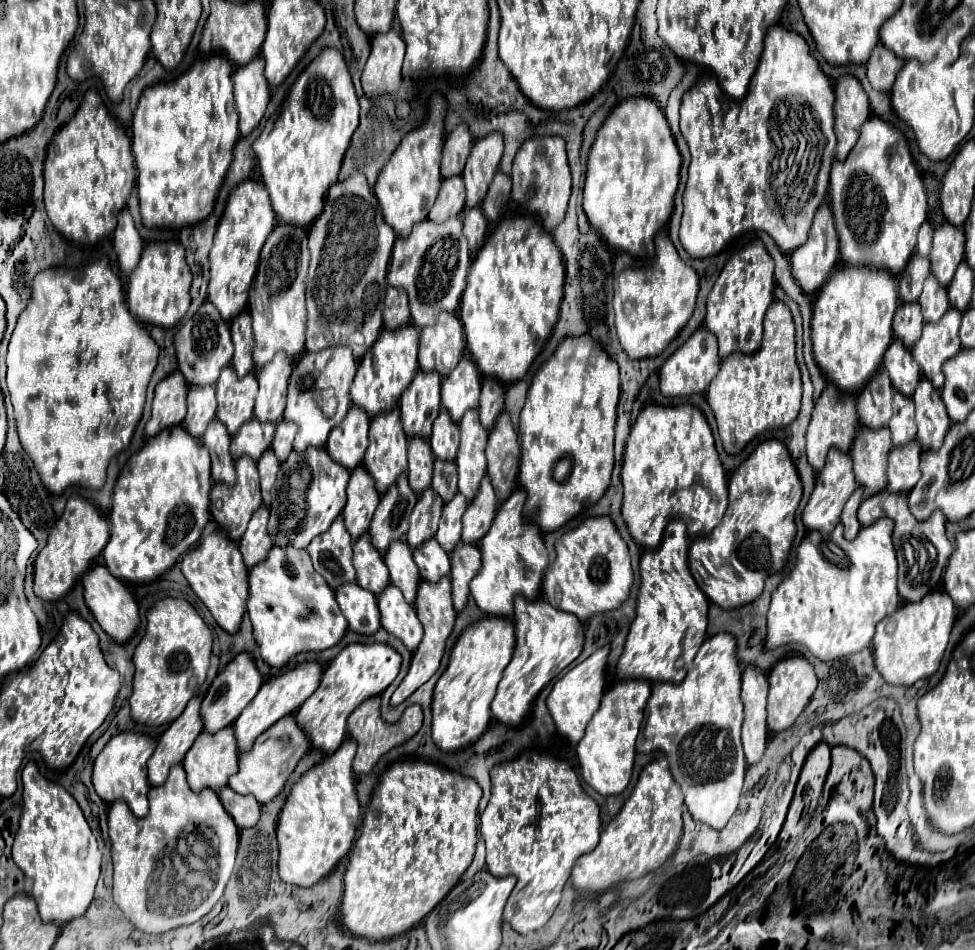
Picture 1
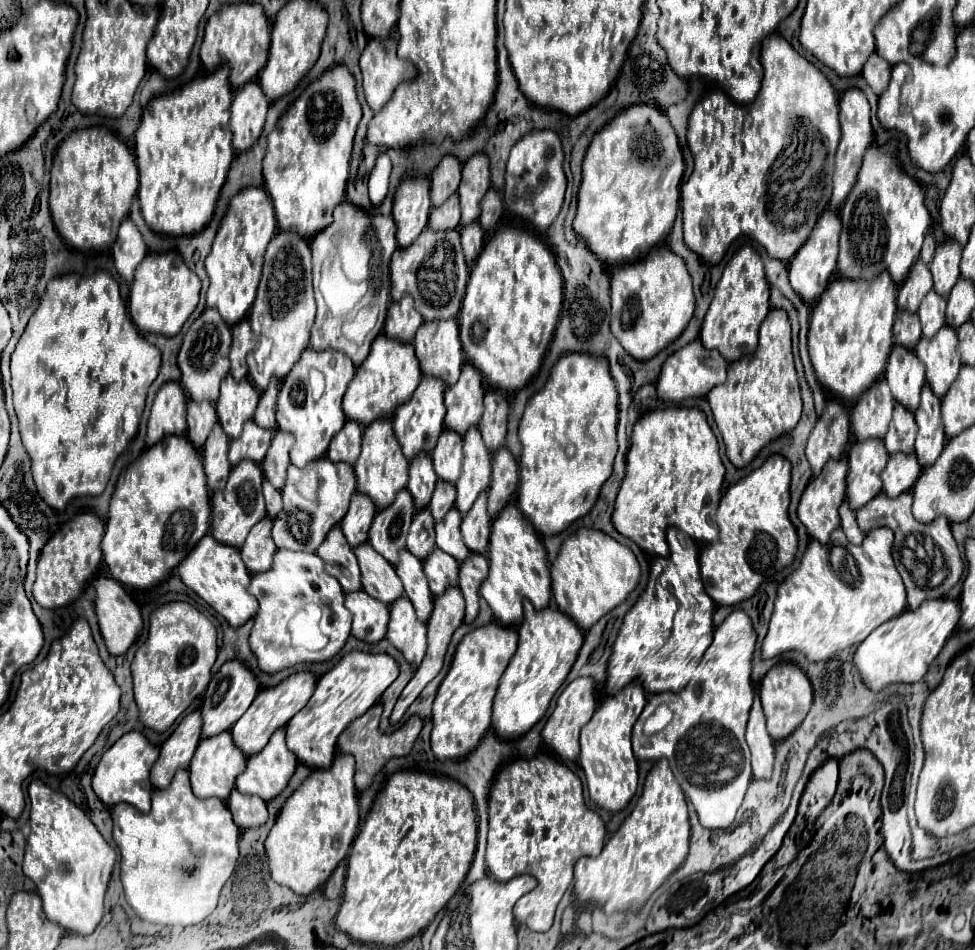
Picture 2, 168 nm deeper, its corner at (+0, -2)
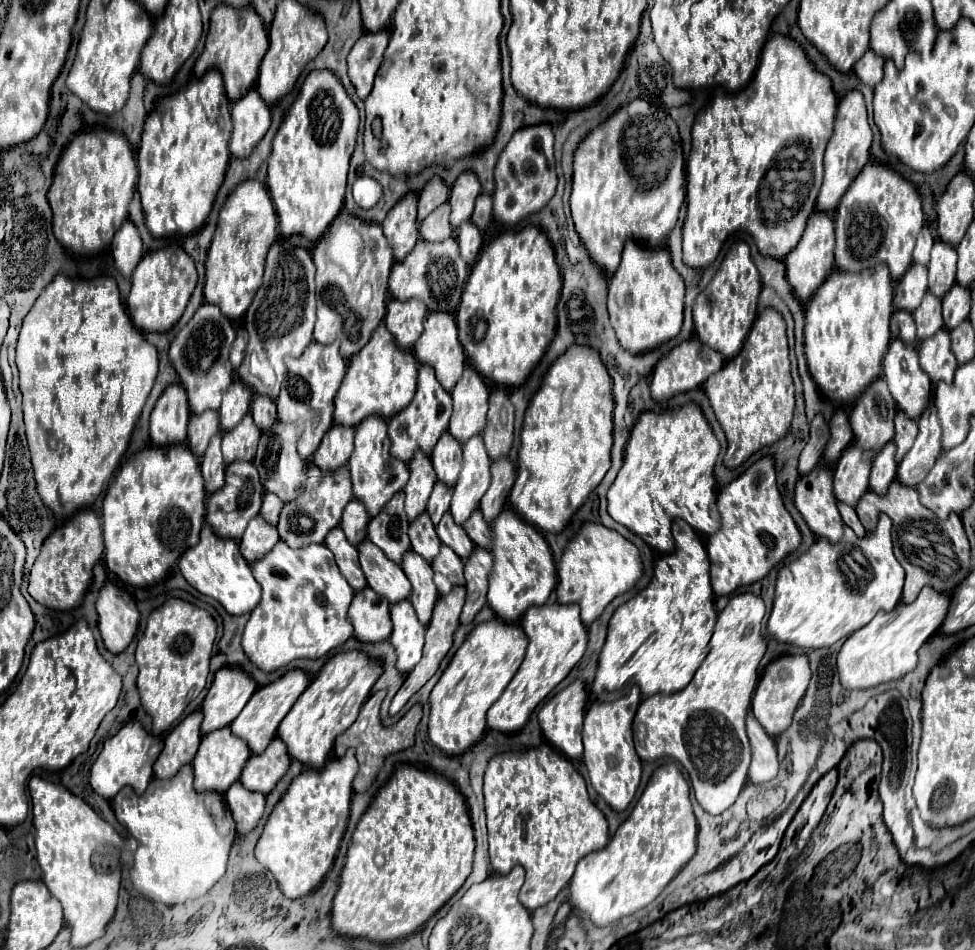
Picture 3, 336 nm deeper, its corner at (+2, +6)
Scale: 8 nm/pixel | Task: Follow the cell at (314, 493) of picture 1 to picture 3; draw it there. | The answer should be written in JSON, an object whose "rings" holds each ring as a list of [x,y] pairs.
{"rings":[[[316,465],[306,467],[306,483],[302,493],[284,505],[278,519],[280,539],[290,547],[306,547],[310,543],[324,543],[330,529],[338,527],[346,503],[352,499],[352,481],[348,467],[338,467],[336,471],[322,471]]]}

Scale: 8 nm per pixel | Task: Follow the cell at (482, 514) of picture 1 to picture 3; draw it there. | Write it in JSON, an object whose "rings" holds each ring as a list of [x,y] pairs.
{"rings":[[[476,509],[462,527],[478,547],[482,547],[482,549],[492,547],[492,531],[490,531],[490,525],[484,521],[480,509]]]}

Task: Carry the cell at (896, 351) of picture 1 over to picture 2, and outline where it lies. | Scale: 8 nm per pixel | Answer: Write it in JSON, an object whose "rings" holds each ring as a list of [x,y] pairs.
{"rings":[[[894,345],[884,377],[890,385],[892,397],[910,413],[914,413],[920,403],[920,391],[926,383],[924,367],[920,365],[914,351],[904,349],[902,345]]]}

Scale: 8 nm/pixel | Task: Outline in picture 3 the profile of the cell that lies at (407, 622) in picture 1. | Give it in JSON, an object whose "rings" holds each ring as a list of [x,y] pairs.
{"rings":[[[410,599],[394,603],[390,609],[390,619],[392,619],[390,643],[398,653],[398,669],[402,673],[410,673],[422,657],[426,627],[416,619]]]}

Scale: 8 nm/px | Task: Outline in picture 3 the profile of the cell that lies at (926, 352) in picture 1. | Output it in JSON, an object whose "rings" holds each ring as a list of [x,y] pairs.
{"rings":[[[944,327],[938,329],[938,333],[934,333],[934,337],[928,337],[926,341],[922,341],[918,353],[920,353],[922,369],[926,369],[926,373],[930,375],[930,381],[934,385],[938,381],[946,381],[946,383],[952,381],[958,361],[952,353],[950,333]]]}

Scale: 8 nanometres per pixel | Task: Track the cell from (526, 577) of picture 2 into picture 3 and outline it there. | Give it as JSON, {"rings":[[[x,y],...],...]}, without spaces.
{"rings":[[[504,509],[492,523],[492,557],[494,569],[488,577],[488,605],[498,619],[518,623],[530,605],[544,605],[556,587],[556,567],[550,547],[538,529],[526,525],[518,513]]]}

